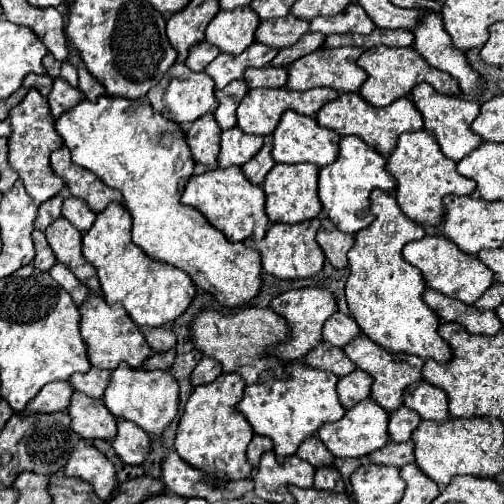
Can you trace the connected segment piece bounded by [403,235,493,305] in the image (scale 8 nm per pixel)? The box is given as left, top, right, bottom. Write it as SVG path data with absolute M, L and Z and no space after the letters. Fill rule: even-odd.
M425 235L419 241L407 243L403 247L403 259L409 261L409 265L417 267L423 273L427 287L445 293L447 297L459 299L465 305L473 305L479 299L479 295L483 295L487 291L487 287L493 283L493 273L487 265L483 265L473 255L465 255L455 243L451 243L445 237Z

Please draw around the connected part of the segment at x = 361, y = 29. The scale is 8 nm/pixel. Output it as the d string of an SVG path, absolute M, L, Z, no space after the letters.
M351 3L343 13L337 13L333 17L313 17L309 21L309 31L319 31L323 35L333 33L371 33L375 29L375 23L369 19L365 9L357 3Z

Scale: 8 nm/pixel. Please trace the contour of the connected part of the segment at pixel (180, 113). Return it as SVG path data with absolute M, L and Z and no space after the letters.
M175 63L165 77L159 81L159 85L155 85L149 93L147 99L151 103L153 109L157 109L159 113L163 113L165 117L181 123L181 125L189 125L193 121L197 121L199 117L213 113L217 109L217 99L215 99L215 87L213 87L213 79L207 73L193 73L189 67L185 67L185 63Z

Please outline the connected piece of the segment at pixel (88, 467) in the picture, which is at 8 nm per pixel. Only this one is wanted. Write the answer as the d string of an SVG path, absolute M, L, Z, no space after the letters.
M81 439L79 445L75 445L75 449L71 451L71 457L63 467L63 473L67 477L79 477L93 485L97 497L101 499L109 499L111 491L117 487L113 465L85 439Z

